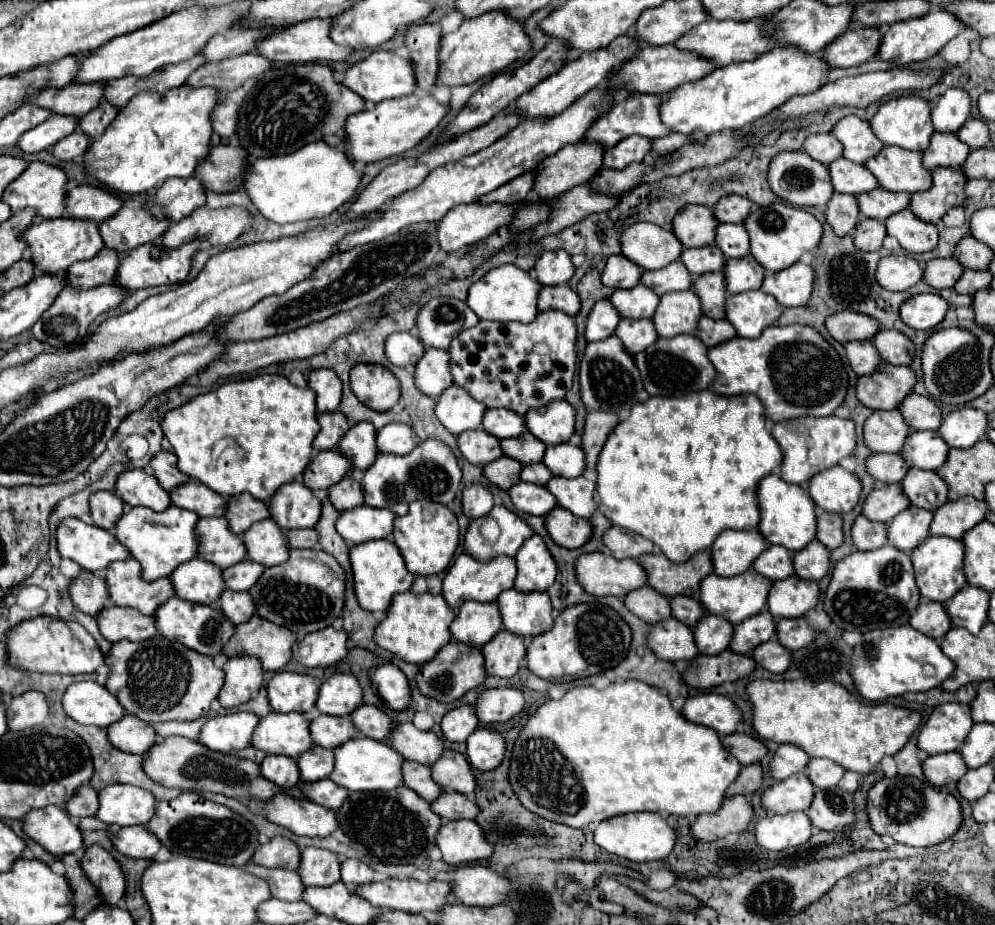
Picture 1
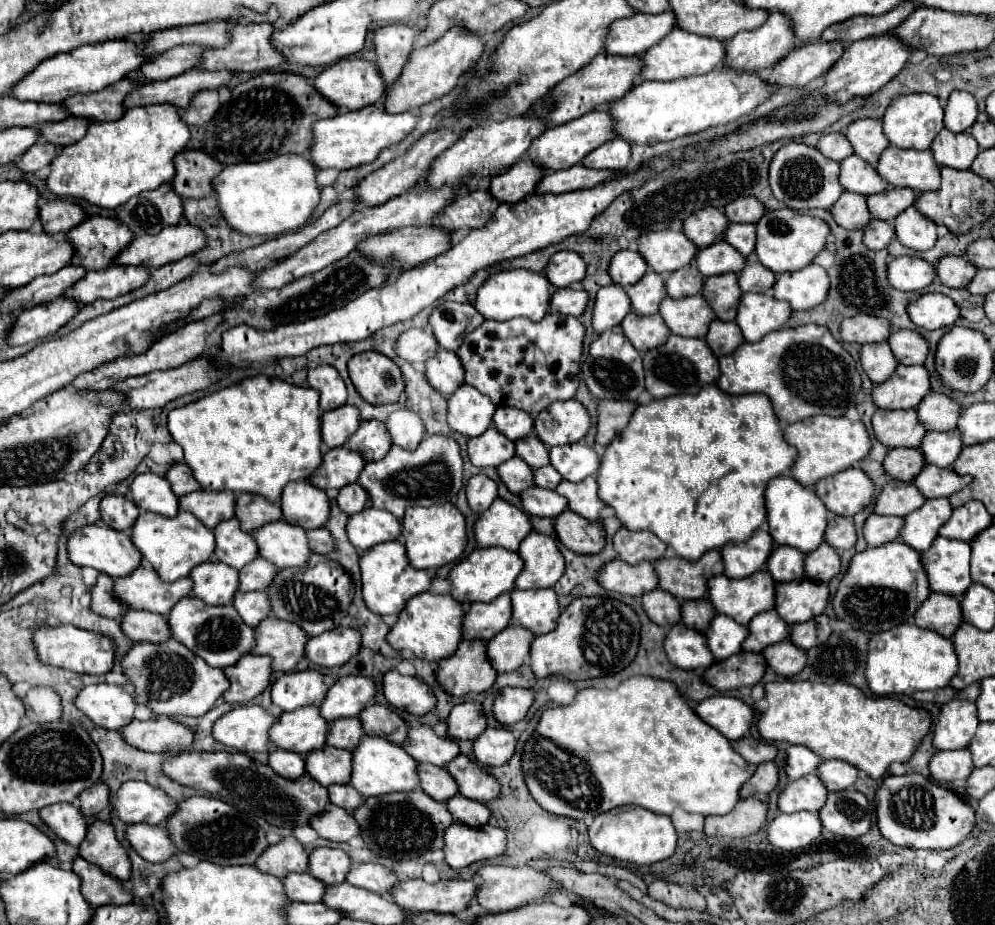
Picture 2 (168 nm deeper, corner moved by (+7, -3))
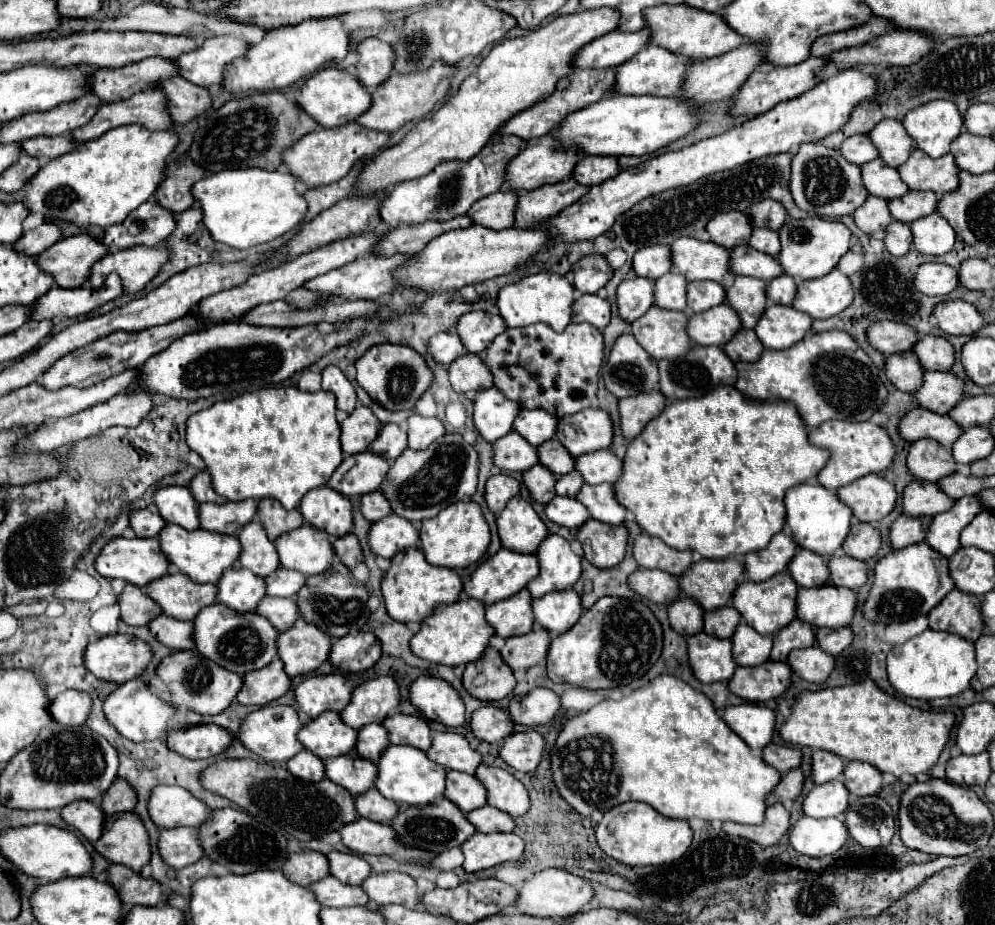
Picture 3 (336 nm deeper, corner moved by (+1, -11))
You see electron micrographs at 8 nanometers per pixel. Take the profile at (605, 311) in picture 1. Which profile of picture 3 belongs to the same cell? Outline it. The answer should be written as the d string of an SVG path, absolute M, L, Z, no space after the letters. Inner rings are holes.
M644 277L622 281L616 291L616 305L620 319L634 323L654 305L654 281Z

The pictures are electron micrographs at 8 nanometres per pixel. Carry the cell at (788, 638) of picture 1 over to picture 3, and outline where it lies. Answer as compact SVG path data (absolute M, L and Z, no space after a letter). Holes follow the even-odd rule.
M848 627L840 629L816 629L816 645L832 655L838 655L852 643L852 631Z

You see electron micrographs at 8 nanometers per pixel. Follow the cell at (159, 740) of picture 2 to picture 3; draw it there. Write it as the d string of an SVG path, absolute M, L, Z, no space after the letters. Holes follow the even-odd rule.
M194 725L170 731L166 745L190 759L208 759L220 755L232 741L226 729L218 725Z

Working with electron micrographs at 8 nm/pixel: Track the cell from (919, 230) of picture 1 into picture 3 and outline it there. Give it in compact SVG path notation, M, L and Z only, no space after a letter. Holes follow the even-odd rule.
M932 213L928 217L910 223L910 229L916 251L924 255L944 255L952 249L956 241L954 229L938 213Z

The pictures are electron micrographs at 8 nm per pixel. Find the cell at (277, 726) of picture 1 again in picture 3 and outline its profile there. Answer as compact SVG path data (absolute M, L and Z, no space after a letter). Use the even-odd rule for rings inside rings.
M324 711L318 719L312 719L298 731L298 741L304 749L326 761L350 753L356 745L356 731L344 725L338 713Z

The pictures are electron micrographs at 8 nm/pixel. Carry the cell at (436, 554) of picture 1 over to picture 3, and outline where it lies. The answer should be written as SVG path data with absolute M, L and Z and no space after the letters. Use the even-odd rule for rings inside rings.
M458 501L432 519L422 521L420 527L420 549L430 565L448 567L448 569L464 569L482 559L490 545L490 529L484 521L480 507L472 501Z

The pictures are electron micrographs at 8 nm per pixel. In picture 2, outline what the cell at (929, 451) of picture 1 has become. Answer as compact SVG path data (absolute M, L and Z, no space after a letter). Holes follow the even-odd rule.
M958 429L944 431L944 433L930 431L928 437L924 437L920 449L928 463L940 465L940 467L950 467L960 457L960 451L964 447L964 443L960 439L962 439L962 435Z

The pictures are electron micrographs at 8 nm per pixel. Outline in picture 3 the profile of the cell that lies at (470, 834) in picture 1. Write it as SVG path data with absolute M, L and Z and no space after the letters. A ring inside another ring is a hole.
M474 833L468 841L462 843L464 853L462 869L474 873L506 861L516 861L522 857L522 851L524 841L514 833L496 833L496 835Z

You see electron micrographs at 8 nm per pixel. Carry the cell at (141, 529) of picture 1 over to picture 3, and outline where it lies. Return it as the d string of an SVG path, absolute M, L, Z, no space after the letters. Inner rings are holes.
M170 523L158 533L158 541L166 559L174 567L178 567L180 573L188 575L194 583L216 583L222 571L232 567L240 555L240 545L234 535L218 535L204 529L186 531L180 525L170 525Z

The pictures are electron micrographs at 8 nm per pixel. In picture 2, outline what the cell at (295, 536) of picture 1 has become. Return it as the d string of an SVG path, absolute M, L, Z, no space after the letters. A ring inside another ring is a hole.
M326 527L308 531L308 541L312 545L312 551L316 551L316 553L322 553L322 555L334 553L334 539Z

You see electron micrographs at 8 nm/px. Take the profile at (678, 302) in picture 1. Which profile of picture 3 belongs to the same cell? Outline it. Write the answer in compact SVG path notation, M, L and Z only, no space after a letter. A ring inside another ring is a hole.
M722 303L704 313L690 315L686 333L690 333L692 343L724 347L740 329L742 325L736 311L730 309L728 303Z

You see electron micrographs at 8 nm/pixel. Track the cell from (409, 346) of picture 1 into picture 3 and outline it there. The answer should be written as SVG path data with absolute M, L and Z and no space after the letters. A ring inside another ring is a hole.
M438 333L434 337L430 337L428 341L428 351L432 355L432 359L440 365L448 365L452 363L456 357L464 355L466 349L464 345L460 343L458 335L452 335L452 333Z

